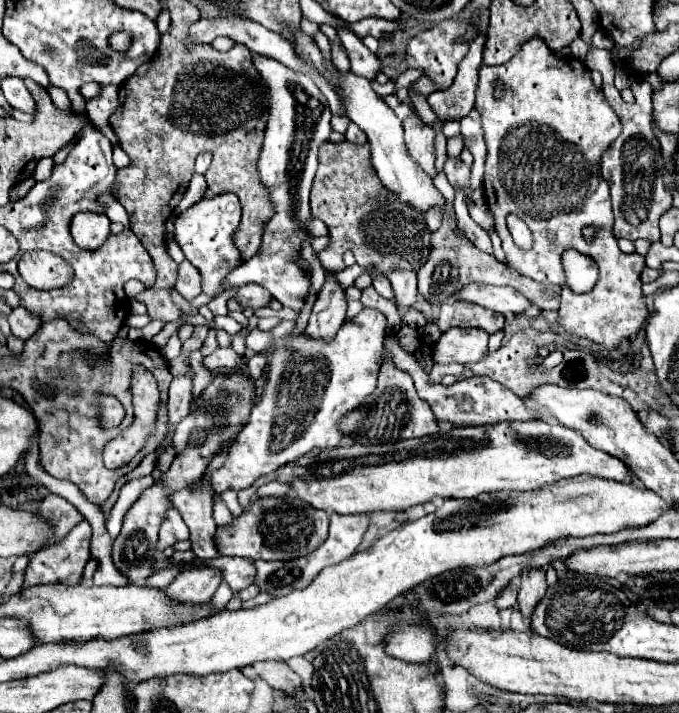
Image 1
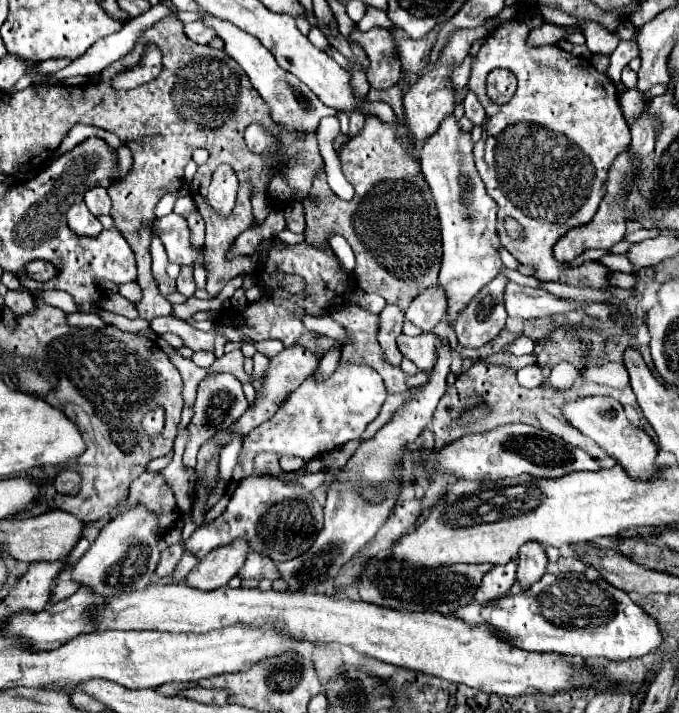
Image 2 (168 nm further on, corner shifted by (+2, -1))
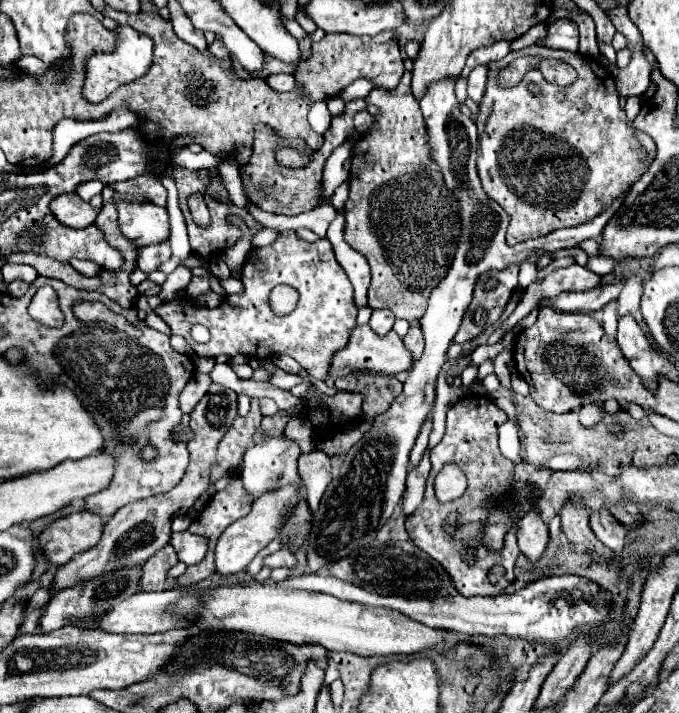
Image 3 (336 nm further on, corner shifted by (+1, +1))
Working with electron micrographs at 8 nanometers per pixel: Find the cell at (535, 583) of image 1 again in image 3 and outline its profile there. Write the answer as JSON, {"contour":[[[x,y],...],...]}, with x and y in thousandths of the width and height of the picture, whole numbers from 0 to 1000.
{"contour":[[[779,718],[764,741],[761,741],[761,760],[764,760],[764,769],[767,769],[767,777],[782,785],[782,788],[791,788],[806,763],[809,763],[809,743],[806,743],[806,735],[797,732],[797,727],[791,724],[791,718]]]}

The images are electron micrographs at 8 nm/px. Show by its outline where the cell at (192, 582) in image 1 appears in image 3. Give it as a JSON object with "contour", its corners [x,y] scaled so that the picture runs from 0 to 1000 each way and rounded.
{"contour":[[[420,682],[414,687],[405,690],[393,690],[384,698],[378,698],[378,704],[373,707],[370,718],[364,724],[358,724],[355,729],[343,732],[320,757],[317,766],[317,797],[320,805],[325,808],[340,808],[349,805],[355,799],[361,799],[367,794],[367,788],[378,780],[381,771],[387,771],[414,743],[414,735],[420,732],[426,715],[437,707],[437,696],[446,696],[449,684],[434,684],[434,682]]]}

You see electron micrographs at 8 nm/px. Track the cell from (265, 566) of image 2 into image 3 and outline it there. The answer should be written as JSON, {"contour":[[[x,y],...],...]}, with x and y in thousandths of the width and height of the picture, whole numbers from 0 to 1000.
{"contour":[[[414,769],[414,771],[408,771],[405,777],[396,777],[396,780],[387,785],[387,794],[396,794],[399,799],[402,799],[402,797],[432,797],[434,788],[437,788],[437,785],[434,785],[432,774],[423,771],[423,769]]]}

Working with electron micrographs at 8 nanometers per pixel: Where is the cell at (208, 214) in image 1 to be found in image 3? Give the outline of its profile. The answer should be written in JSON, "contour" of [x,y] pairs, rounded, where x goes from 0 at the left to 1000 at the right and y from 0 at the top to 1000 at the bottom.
{"contour":[[[175,283],[175,320],[202,345],[237,342],[249,337],[249,300],[222,283]]]}

